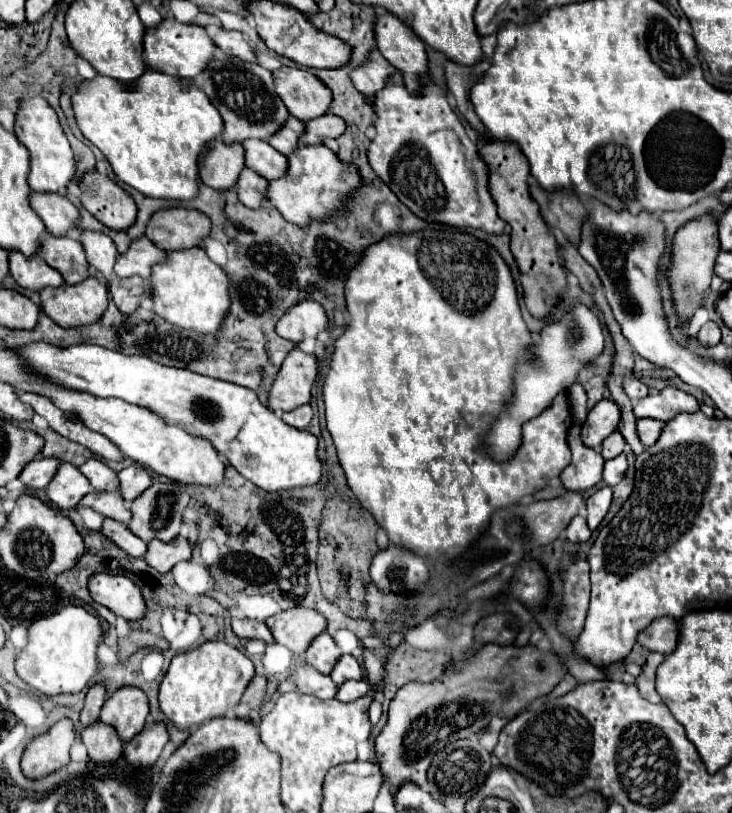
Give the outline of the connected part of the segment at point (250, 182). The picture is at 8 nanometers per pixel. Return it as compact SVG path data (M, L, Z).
M243 169L237 179L239 201L247 207L261 207L261 203L265 199L265 185L267 185L267 181L261 175L257 175L251 169Z

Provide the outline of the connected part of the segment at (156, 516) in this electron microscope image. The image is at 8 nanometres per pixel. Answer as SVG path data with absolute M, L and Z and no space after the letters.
M153 483L143 495L139 495L133 503L131 503L131 511L133 511L133 519L129 529L141 537L145 543L159 539L159 541L171 541L173 537L179 535L181 529L181 521L183 521L183 511L189 505L189 491L185 485L179 483Z

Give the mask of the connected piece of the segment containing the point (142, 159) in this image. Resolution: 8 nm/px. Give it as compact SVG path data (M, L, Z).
M147 67L145 73L129 85L105 75L85 79L71 95L71 107L79 131L107 157L115 175L143 195L159 199L193 199L197 195L197 157L203 147L223 131L223 119L219 111L209 103L207 95L195 87L193 79L181 81L179 77L165 75L153 67Z

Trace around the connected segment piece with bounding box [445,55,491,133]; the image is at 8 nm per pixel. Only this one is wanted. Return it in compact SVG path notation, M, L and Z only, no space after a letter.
M483 55L481 61L475 63L475 65L459 65L459 63L453 63L451 59L445 61L447 87L449 87L449 91L453 93L453 97L457 101L457 109L467 119L467 123L479 133L483 133L485 127L479 121L477 113L473 111L473 105L469 101L469 91L471 91L473 83L477 83L477 79L481 79L481 75L487 71L489 65L491 65L491 57L489 55Z

